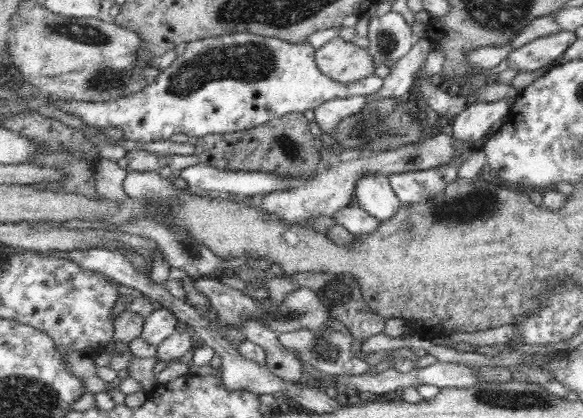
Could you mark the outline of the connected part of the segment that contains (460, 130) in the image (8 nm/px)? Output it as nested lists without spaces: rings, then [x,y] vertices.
[[[478,102],[453,118],[451,138],[474,146],[490,128],[509,115],[514,102],[485,103]]]

